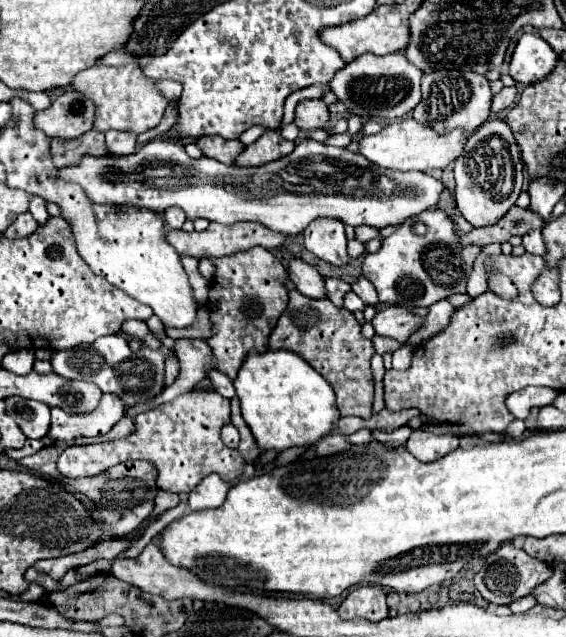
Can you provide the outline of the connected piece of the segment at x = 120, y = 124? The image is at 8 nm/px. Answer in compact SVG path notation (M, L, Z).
M137 64L125 66L95 66L79 72L73 80L73 88L81 94L87 94L97 106L95 130L129 130L135 134L143 134L155 126L159 126L163 112L167 108L165 96L157 90L155 80L147 78Z

